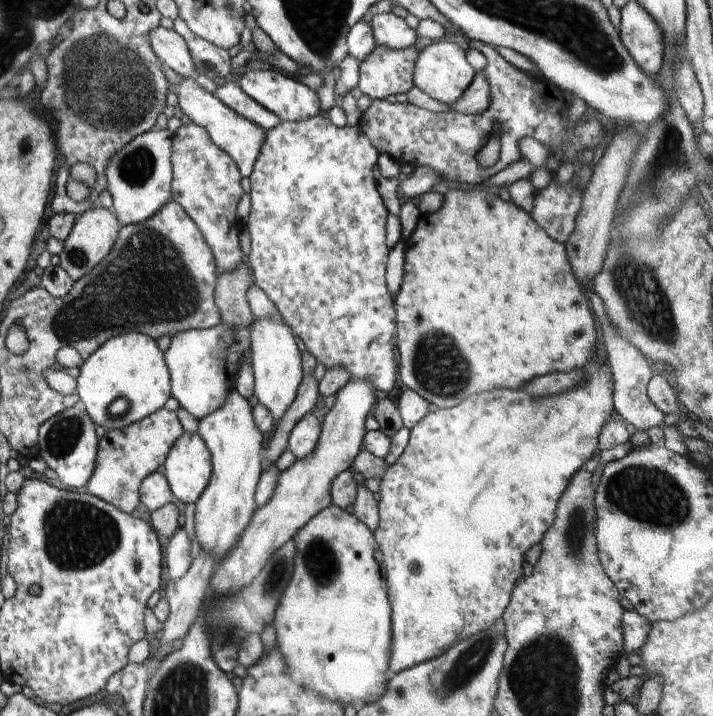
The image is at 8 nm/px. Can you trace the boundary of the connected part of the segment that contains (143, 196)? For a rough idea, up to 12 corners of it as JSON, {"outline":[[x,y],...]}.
{"outline":[[152,128],[106,160],[121,226],[170,202],[173,133]]}

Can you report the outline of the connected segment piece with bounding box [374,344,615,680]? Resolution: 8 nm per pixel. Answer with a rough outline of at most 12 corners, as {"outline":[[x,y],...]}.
{"outline":[[614,374],[429,412],[380,481],[387,678],[488,630]]}

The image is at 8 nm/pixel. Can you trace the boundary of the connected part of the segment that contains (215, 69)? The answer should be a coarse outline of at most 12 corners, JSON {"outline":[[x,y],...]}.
{"outline":[[179,16],[196,75],[228,81],[233,52],[196,36]]}

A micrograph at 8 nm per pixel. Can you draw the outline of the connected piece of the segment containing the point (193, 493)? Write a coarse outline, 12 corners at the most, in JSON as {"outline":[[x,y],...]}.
{"outline":[[182,432],[164,476],[176,500],[200,498],[212,476],[198,432]]}

